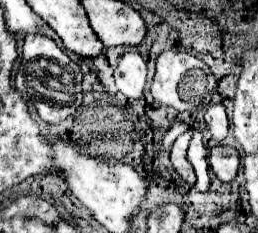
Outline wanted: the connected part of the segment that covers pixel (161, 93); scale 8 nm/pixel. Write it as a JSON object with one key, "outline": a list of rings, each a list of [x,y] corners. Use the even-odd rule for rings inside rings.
{"outline":[[[163,51],[157,57],[157,73],[151,83],[151,95],[157,103],[173,107],[177,111],[195,111],[211,101],[215,79],[211,69],[197,57],[181,51]]]}

